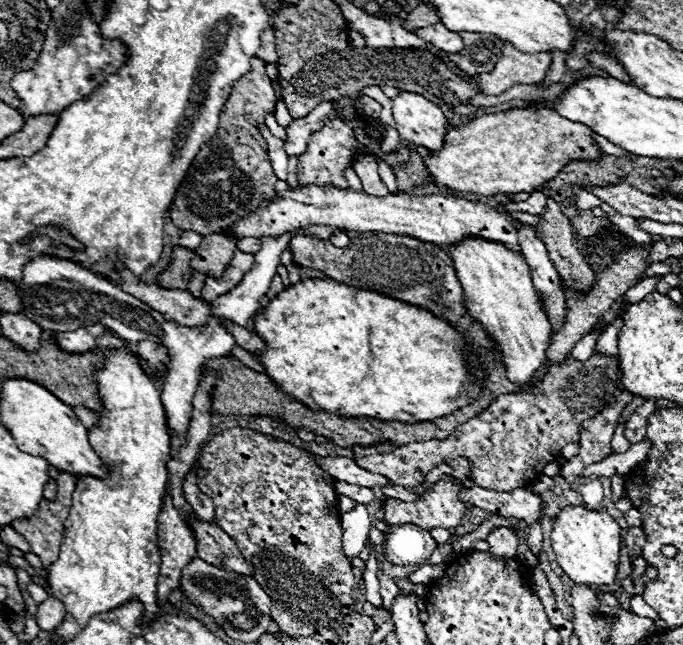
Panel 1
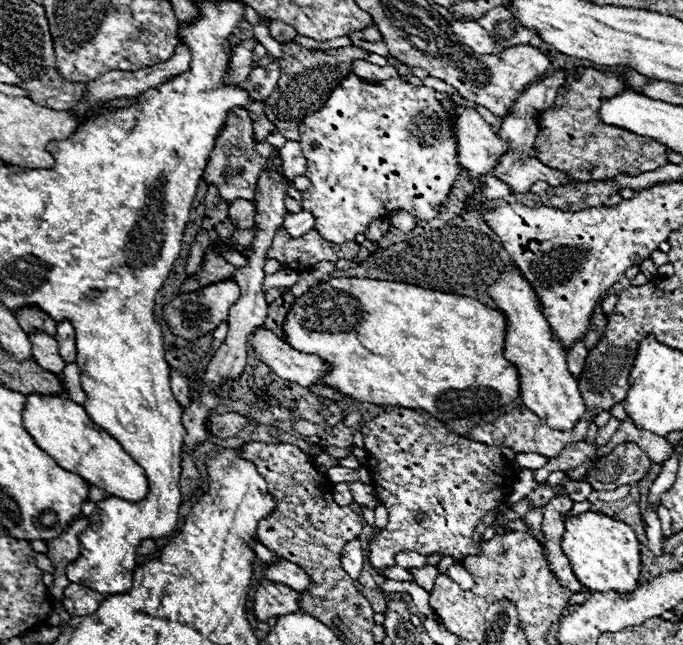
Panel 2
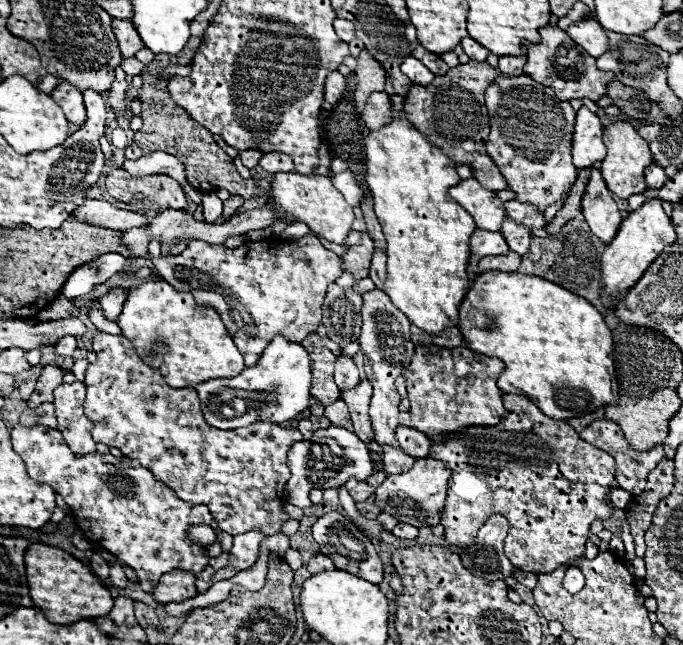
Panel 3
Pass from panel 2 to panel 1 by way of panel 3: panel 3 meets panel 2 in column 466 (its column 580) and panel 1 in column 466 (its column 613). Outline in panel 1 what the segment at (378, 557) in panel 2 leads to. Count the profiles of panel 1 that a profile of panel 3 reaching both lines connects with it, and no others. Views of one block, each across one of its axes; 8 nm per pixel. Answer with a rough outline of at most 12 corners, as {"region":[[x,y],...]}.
{"region":[[468,458],[448,460],[452,476],[434,482],[416,502],[386,500],[390,526],[454,528],[466,514],[458,494]]}

